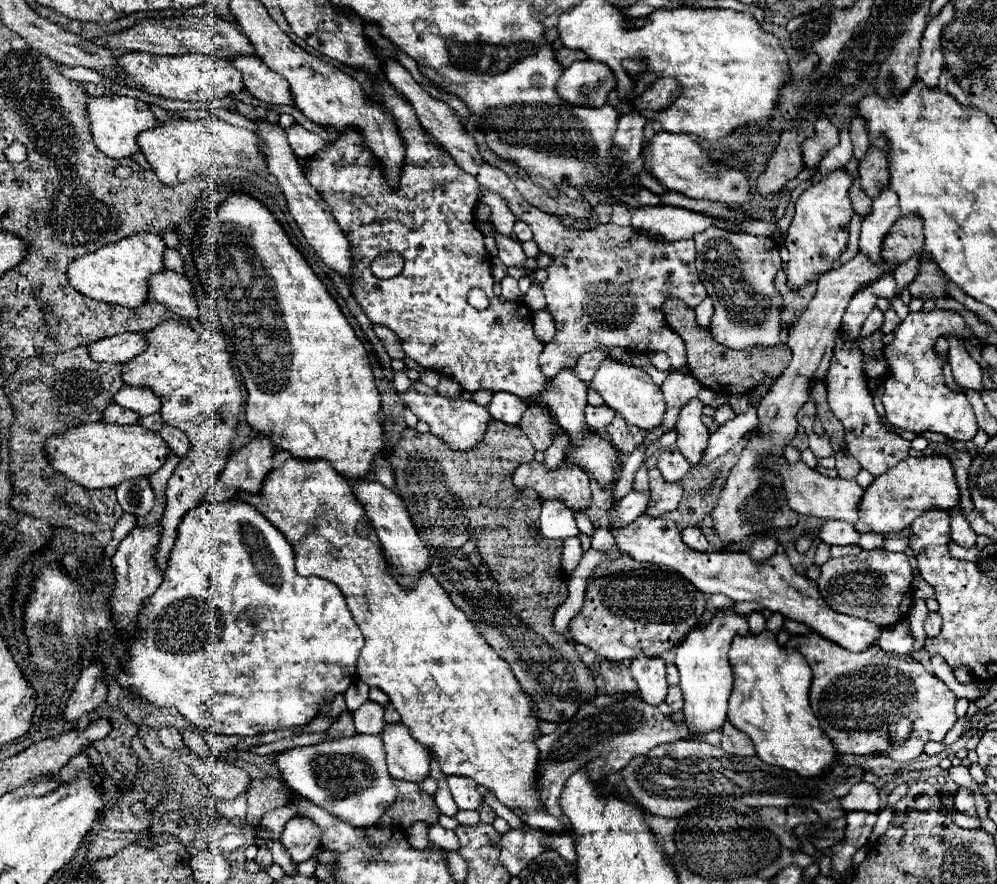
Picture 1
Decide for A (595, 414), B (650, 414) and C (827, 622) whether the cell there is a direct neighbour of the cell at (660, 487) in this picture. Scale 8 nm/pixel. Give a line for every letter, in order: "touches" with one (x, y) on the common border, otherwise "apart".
A: apart
B: apart
C: touches (654, 517)

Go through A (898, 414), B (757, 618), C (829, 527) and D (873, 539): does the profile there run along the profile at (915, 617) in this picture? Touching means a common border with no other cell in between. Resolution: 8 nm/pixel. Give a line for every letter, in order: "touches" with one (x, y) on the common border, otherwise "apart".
A: apart
B: apart
C: apart
D: apart

